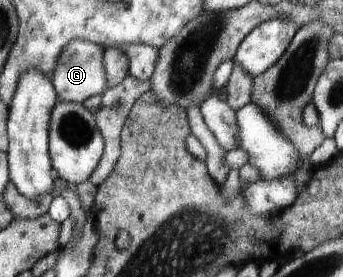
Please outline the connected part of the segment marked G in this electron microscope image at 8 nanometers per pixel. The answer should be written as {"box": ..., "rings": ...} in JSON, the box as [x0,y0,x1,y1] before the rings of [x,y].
{"box":[53,40,107,103],"rings":[[[73,40],[65,46],[63,52],[57,58],[55,70],[53,70],[53,80],[58,98],[68,103],[83,103],[84,100],[95,96],[102,95],[107,89],[107,78],[103,70],[103,52],[104,47],[93,44],[87,40]]]}

